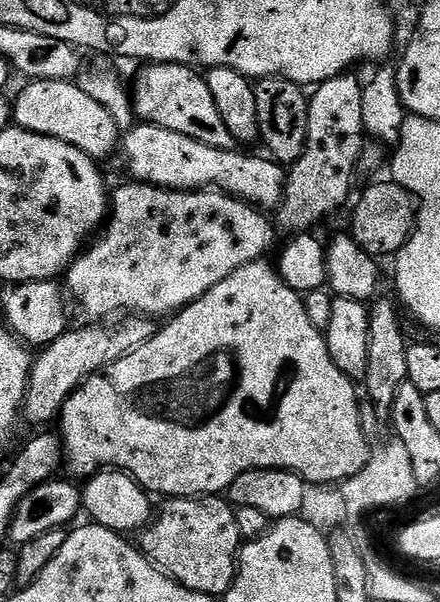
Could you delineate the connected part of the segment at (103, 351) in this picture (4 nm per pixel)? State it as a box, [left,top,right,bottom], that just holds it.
[21,315,156,427]

